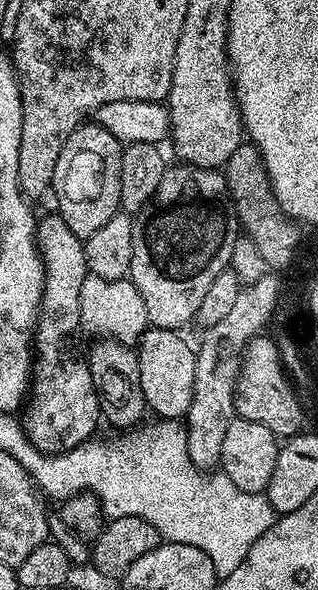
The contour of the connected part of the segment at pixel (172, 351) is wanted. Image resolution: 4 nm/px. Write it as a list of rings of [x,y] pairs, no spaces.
[[[148,327],[147,331],[143,333],[143,337],[139,339],[137,345],[137,351],[139,354],[139,365],[141,366],[141,394],[145,394],[145,402],[147,403],[148,409],[153,413],[156,412],[156,417],[164,420],[179,420],[180,418],[186,417],[187,411],[189,410],[189,402],[193,402],[193,384],[195,382],[195,353],[196,349],[191,348],[186,344],[185,341],[179,337],[180,333],[173,328],[152,328]]]

